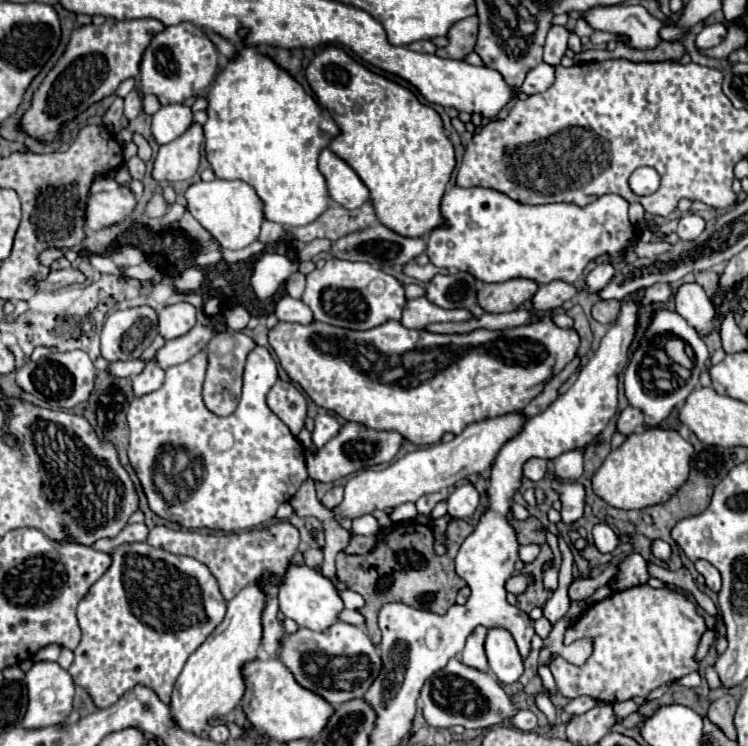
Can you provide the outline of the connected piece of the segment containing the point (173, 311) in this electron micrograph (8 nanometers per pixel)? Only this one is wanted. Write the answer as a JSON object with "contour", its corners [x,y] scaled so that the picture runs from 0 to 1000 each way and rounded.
{"contour":[[[241,405],[233,410],[222,410],[214,421],[211,445],[219,456],[233,456],[238,450],[246,450],[259,434],[262,434],[262,416],[259,410]]]}

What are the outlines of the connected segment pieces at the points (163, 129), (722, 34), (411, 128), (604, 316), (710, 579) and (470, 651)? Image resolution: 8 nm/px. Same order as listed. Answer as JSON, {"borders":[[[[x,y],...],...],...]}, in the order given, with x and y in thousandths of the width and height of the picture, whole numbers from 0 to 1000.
{"borders":[[[[243,139],[217,142],[203,155],[203,182],[211,193],[225,193],[241,185],[257,169],[257,147]]],[[[957,29],[957,32],[949,32],[944,35],[933,48],[930,48],[930,62],[939,64],[939,67],[947,67],[947,64],[955,64],[960,62],[973,46],[973,38],[965,32],[965,29]]],[[[436,62],[430,70],[425,70],[409,91],[409,105],[425,131],[425,139],[439,147],[455,172],[455,180],[441,190],[441,201],[457,212],[495,255],[503,292],[519,308],[543,319],[564,319],[586,303],[596,303],[596,295],[588,284],[588,268],[594,263],[596,247],[602,244],[610,212],[604,190],[594,180],[586,150],[570,139],[561,139],[553,123],[545,118],[537,118],[535,113],[487,91],[452,62]]],[[[799,402],[791,410],[791,426],[802,434],[816,434],[829,421],[829,405],[826,402]]],[[[930,753],[930,764],[944,775],[944,786],[955,794],[963,794],[965,788],[965,772],[960,769],[960,764],[955,759],[949,759],[949,753]]],[[[639,839],[628,850],[628,855],[623,858],[623,869],[615,877],[615,885],[618,885],[618,890],[623,890],[628,895],[652,901],[655,895],[652,895],[652,885],[650,885],[650,877],[647,877],[647,855],[650,855],[650,842]]]]}

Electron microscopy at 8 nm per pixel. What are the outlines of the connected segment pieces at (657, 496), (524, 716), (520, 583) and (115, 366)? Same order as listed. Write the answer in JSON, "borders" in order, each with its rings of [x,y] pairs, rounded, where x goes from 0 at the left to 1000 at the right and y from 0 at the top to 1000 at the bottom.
{"borders":[[[[864,574],[856,582],[842,582],[832,598],[818,603],[791,641],[791,657],[816,678],[832,684],[853,684],[890,673],[920,641],[925,595],[904,576]]],[[[695,952],[684,965],[682,965],[682,971],[684,973],[690,973],[690,976],[695,976],[695,979],[717,979],[717,973],[719,973],[719,962],[717,962],[717,957],[711,957],[709,952]]],[[[698,769],[683,772],[675,783],[675,790],[679,795],[695,796],[695,794],[701,794],[701,788],[703,788],[706,780],[709,780],[709,775],[703,775]]],[[[168,483],[168,485],[147,485],[144,488],[144,501],[152,507],[179,507],[195,493],[195,483]]]]}

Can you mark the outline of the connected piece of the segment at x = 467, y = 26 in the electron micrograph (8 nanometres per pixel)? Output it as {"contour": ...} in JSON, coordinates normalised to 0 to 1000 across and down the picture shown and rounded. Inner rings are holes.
{"contour":[[[626,21],[620,27],[607,29],[599,40],[599,62],[586,64],[583,75],[588,75],[588,78],[599,75],[607,80],[618,80],[626,70],[631,70],[636,46],[639,46],[639,24],[636,21]]]}

